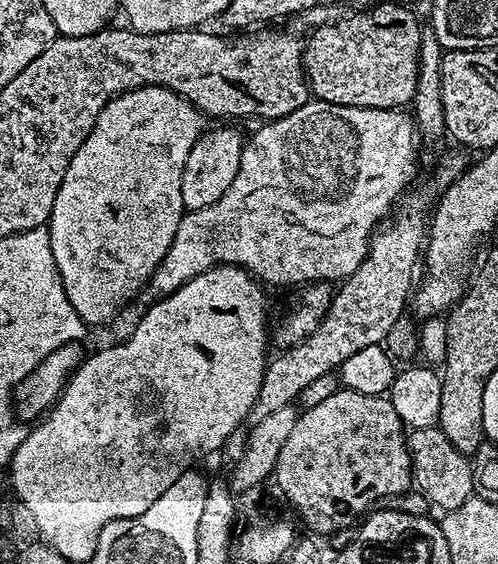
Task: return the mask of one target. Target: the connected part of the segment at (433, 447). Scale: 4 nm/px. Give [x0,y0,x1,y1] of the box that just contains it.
[407,425,474,512]

